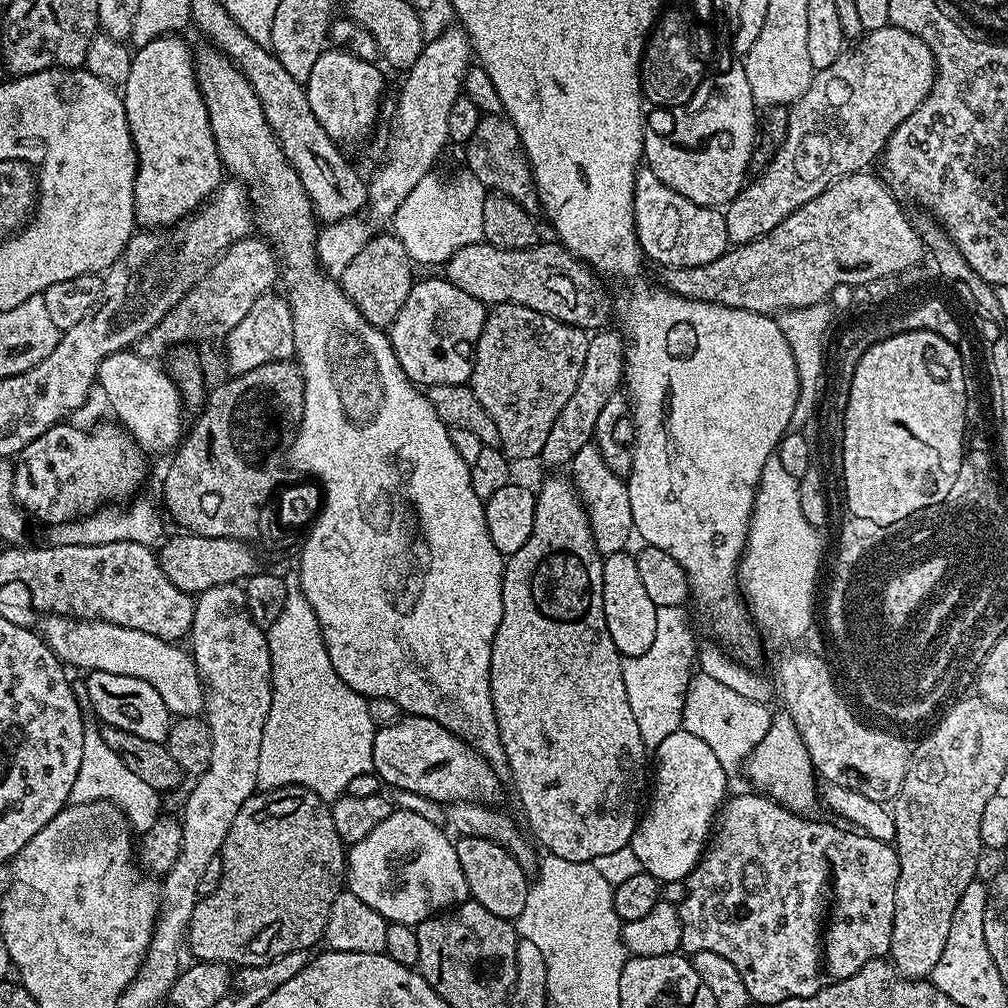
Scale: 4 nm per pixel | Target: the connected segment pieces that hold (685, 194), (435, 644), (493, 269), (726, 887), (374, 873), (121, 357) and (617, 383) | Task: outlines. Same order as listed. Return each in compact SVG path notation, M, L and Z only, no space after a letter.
M740 62L730 65L706 92L699 97L700 105L699 100L695 105L696 112L673 122L669 136L645 131L642 160L662 183L682 194L682 198L690 198L690 202L707 208L720 208L738 195L749 175L748 163L756 144L758 106L752 100L752 87L746 82L746 70Z
M207 46L208 48L195 49L194 52L194 63L196 65L196 81L200 87L200 93L204 99L204 105L208 111L208 117L210 118L210 130L214 134L214 142L216 143L216 149L220 155L220 162L223 171L227 173L229 177L235 178L246 185L246 191L251 207L254 209L254 224L258 229L259 235L263 239L267 240L272 245L277 257L279 267L282 269L282 284L288 287L286 292L286 299L289 307L292 310L293 318L293 350L295 352L294 360L295 363L300 366L300 373L304 379L304 409L302 410L302 420L299 428L296 429L296 437L294 442L290 446L286 460L289 465L292 464L300 471L300 474L307 474L309 477L315 478L317 481L323 482L326 487L324 509L320 512L320 517L324 519L324 621L320 624L320 633L322 638L326 642L326 650L330 654L330 662L334 666L334 670L338 674L338 678L342 678L342 682L346 682L346 686L350 686L359 696L365 698L390 698L393 702L400 707L401 713L409 716L421 716L422 718L430 718L434 722L438 722L446 730L453 732L457 738L467 742L469 746L475 750L479 756L483 757L486 763L493 768L496 772L496 776L501 782L511 781L512 775L510 774L510 766L508 765L508 759L506 758L506 750L502 750L502 738L498 734L498 722L496 721L496 715L494 714L494 702L492 701L492 695L490 694L490 654L492 653L492 643L494 642L494 634L498 630L498 626L502 622L502 578L504 577L504 565L506 563L506 557L498 550L498 546L494 546L494 542L490 542L490 530L486 530L486 514L484 513L484 501L478 498L478 494L474 494L474 486L470 486L470 466L458 454L458 450L454 450L454 442L450 442L450 434L448 433L449 425L442 423L438 418L438 414L434 410L434 406L428 401L427 395L417 385L413 384L412 379L404 373L402 366L398 362L398 358L394 354L394 346L390 339L389 333L382 328L376 328L370 322L366 322L366 318L358 310L358 306L354 306L354 302L344 292L344 289L340 287L339 283L335 279L325 278L322 275L322 269L316 258L316 238L318 235L318 217L313 211L312 202L308 197L306 190L300 176L296 172L294 166L288 158L282 146L278 142L278 138L274 134L274 130L270 126L270 122L266 118L266 114L262 110L262 102L258 98L258 94L254 94L254 86L250 86L250 82L240 72L240 67L235 64L232 59L221 52L219 48L215 46Z
M487 242L462 246L448 263L443 265L443 275L458 290L466 290L470 298L478 298L485 306L498 304L517 304L530 310L538 310L538 314L546 314L555 320L573 324L585 330L600 330L605 327L608 318L608 292L604 289L605 281L597 276L582 260L577 260L573 252L565 250L559 242L541 242L526 250L506 250Z
M755 790L729 795L719 813L714 835L699 864L688 875L686 898L678 906L682 922L681 949L691 954L708 950L710 954L722 954L742 974L749 1001L775 1006L791 996L813 996L818 990L827 988L833 980L845 980L850 974L858 974L866 962L878 960L889 955L892 946L892 923L894 922L894 894L899 878L899 858L895 847L889 841L866 836L856 830L836 824L823 824L820 820L808 820L807 815L792 812L776 800L771 800Z
M394 810L385 821L374 826L362 842L351 845L346 852L346 888L354 893L370 910L378 910L389 924L418 925L457 904L469 899L466 874L458 862L455 843L441 826L428 822L421 814Z
M125 350L107 356L98 377L98 386L109 399L111 415L120 418L119 423L139 441L142 448L158 452L163 448L175 449L181 443L186 411L177 381L169 373L168 377L160 366L142 358L134 350Z
M600 330L589 339L586 350L586 362L582 362L582 374L578 378L578 386L574 386L574 394L566 401L566 406L554 418L554 426L550 426L550 434L546 437L539 454L541 461L560 470L563 466L571 465L574 454L582 450L582 446L593 443L598 426L598 417L601 416L606 402L614 398L616 392L621 391L624 378L624 350L626 341L619 331Z

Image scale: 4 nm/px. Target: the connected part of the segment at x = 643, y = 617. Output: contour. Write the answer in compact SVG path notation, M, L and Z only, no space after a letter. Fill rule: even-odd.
M631 551L603 557L602 570L602 602L606 610L606 626L610 630L610 638L614 638L614 646L621 657L646 654L654 643L654 634L658 630L657 608L650 598L638 574L638 562Z

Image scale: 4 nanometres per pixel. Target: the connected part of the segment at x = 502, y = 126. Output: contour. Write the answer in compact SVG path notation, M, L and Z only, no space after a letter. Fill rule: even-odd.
M481 115L474 134L470 134L468 143L463 145L464 160L467 171L484 184L489 193L514 198L525 210L535 213L538 208L536 185L532 182L532 167L520 144L520 131L515 128L507 115Z

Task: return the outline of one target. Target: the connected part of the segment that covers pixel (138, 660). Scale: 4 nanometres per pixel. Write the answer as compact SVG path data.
M45 615L38 624L39 635L65 666L73 664L85 673L105 672L142 678L158 690L173 717L200 716L206 708L206 685L191 651L180 649L179 643L163 640L126 626L114 626L105 620L76 620L73 616Z

